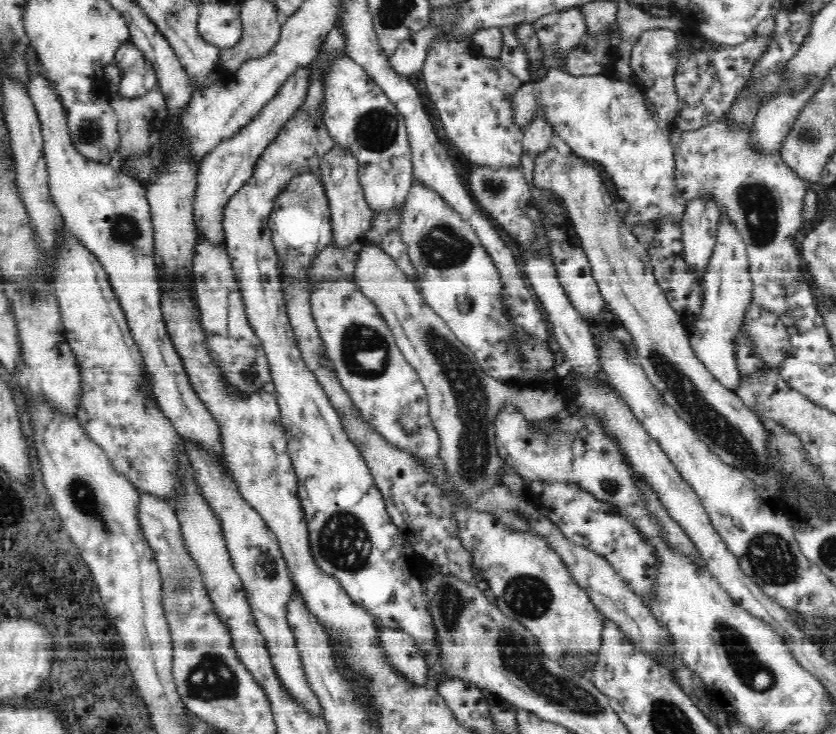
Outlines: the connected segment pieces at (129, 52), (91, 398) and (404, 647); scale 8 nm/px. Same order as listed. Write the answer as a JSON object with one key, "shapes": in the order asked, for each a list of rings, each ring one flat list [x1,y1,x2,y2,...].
{"shapes":[[[131,41,120,45,113,63,123,72,116,90,120,97,143,97,157,85,154,67]],[[70,231,66,232,66,244,58,254,58,276,54,278,51,287,59,299,68,346,71,347,80,369,83,393,79,412,75,414,78,424,85,436,100,446,121,477,126,478,139,491,155,495,168,503,178,490,178,482,174,480,174,447,182,442,182,438,158,405,154,404,149,408,146,403,145,393,138,388,141,374,145,370,145,365,142,364,144,359,129,330,122,305,117,300,100,261]],[[381,627,377,633,377,646,384,653,385,660,393,672,398,673,409,688,428,686,428,659,417,649,413,638,407,633]]]}

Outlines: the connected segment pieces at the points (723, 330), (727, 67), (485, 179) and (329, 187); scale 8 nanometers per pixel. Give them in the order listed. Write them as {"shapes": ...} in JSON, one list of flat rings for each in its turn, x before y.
{"shapes":[[[718,218,718,234,710,262,706,268,703,287,702,310,697,321,688,333,690,346,696,358,708,369,708,372,731,391,740,382,739,363,736,362,739,329,742,327,747,309,752,302,754,286,748,262,747,248,737,230,725,220]],[[754,35,740,45,720,45,718,49,703,45,696,53,690,49,690,45,680,41,679,51,682,53,679,54,678,73,675,76,677,116,672,121,674,128,691,132,723,118,732,108,742,86,752,76,752,68,758,64,772,40,770,35]],[[473,165,471,166,470,176,468,176,470,180,470,193,472,193,472,196,475,198,476,202,490,214,490,218,494,218,498,224,500,224,500,228,510,236,510,238,514,238,516,242,518,242,518,248,519,248,519,242,528,242,529,240,532,240,534,238,534,230,533,230,533,220,534,216,536,216,538,212,538,208,534,204,534,199,532,199,532,195,530,195,530,182,526,182,526,179,524,178,523,172,520,168,510,168,510,169,490,169,490,168,481,168,481,166]],[[335,142,334,146,324,155,319,166,321,182,325,188,331,212,333,242,341,249,350,246,352,242,359,241,371,229,372,220,374,220,374,212,365,201,357,177,358,167,358,162,352,156,352,153,345,152]]]}

